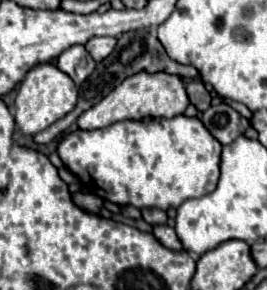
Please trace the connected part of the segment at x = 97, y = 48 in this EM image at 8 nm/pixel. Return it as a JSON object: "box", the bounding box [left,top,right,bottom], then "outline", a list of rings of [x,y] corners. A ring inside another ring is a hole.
{"box":[86,36,116,62],"outline":[[[96,36],[96,38],[90,38],[88,44],[86,44],[86,50],[90,52],[90,56],[100,62],[104,60],[116,46],[116,38],[110,38],[110,36]]]}

